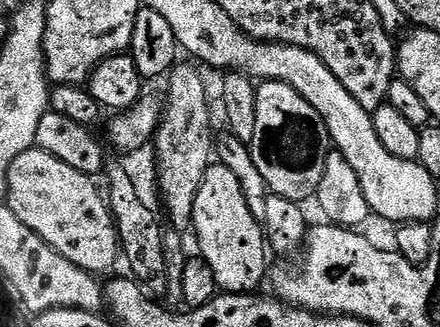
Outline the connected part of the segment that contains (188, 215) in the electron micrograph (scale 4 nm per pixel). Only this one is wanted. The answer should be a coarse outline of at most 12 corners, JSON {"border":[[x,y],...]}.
{"border":[[201,71],[167,75],[154,139],[162,206],[191,227],[214,162]]}

